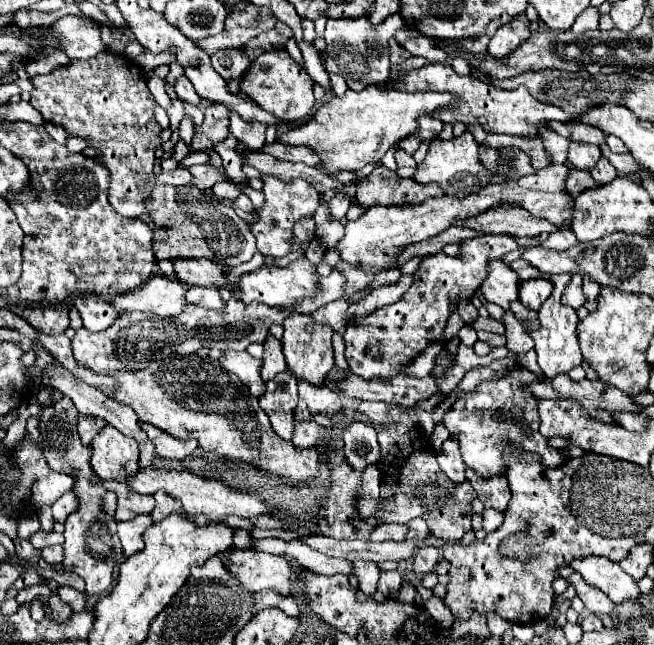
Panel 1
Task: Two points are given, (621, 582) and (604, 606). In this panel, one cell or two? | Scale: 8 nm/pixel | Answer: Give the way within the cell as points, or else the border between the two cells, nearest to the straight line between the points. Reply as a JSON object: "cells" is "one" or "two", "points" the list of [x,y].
{"cells":"two","points":[[576,572],[579,572],[585,578],[586,584],[600,589],[616,604]]}

